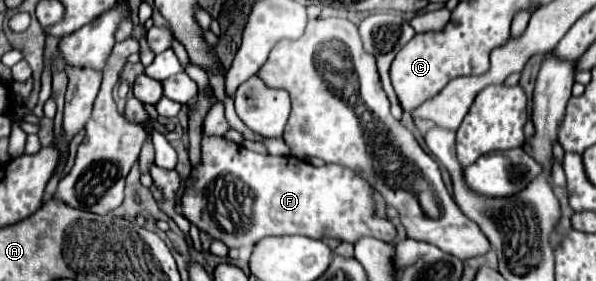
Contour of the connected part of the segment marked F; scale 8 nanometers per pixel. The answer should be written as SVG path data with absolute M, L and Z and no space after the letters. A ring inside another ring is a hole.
M202 133L202 141L200 141L200 163L194 167L192 175L190 175L190 181L180 197L180 205L182 205L182 215L192 223L196 225L200 231L206 231L212 239L218 239L222 241L226 247L242 247L242 245L254 245L256 241L268 237L268 235L306 235L306 237L312 237L312 239L324 239L324 237L334 237L338 241L344 241L344 243L350 243L354 245L356 241L360 241L362 237L374 237L374 239L380 239L384 243L392 243L396 239L396 227L386 219L386 217L380 217L376 215L376 203L374 203L374 187L364 179L360 177L354 169L348 169L344 165L322 165L322 167L314 167L298 157L274 157L274 155L260 155L260 153L254 153L254 151L248 151L244 145L236 145L224 137L216 137L216 135L208 135ZM220 197L230 197L226 199L226 205L224 201L220 201L220 207L228 207L230 213L224 217L224 213L220 215L220 209L218 209L218 199Z

